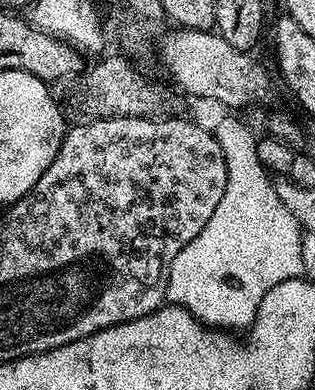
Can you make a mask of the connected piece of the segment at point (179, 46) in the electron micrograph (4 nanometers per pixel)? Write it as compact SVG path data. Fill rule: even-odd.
M170 30L163 35L164 47L160 54L164 57L169 76L186 93L196 98L221 102L224 106L260 106L271 96L272 80L263 64L255 62L249 51L226 44L226 40L212 30Z

